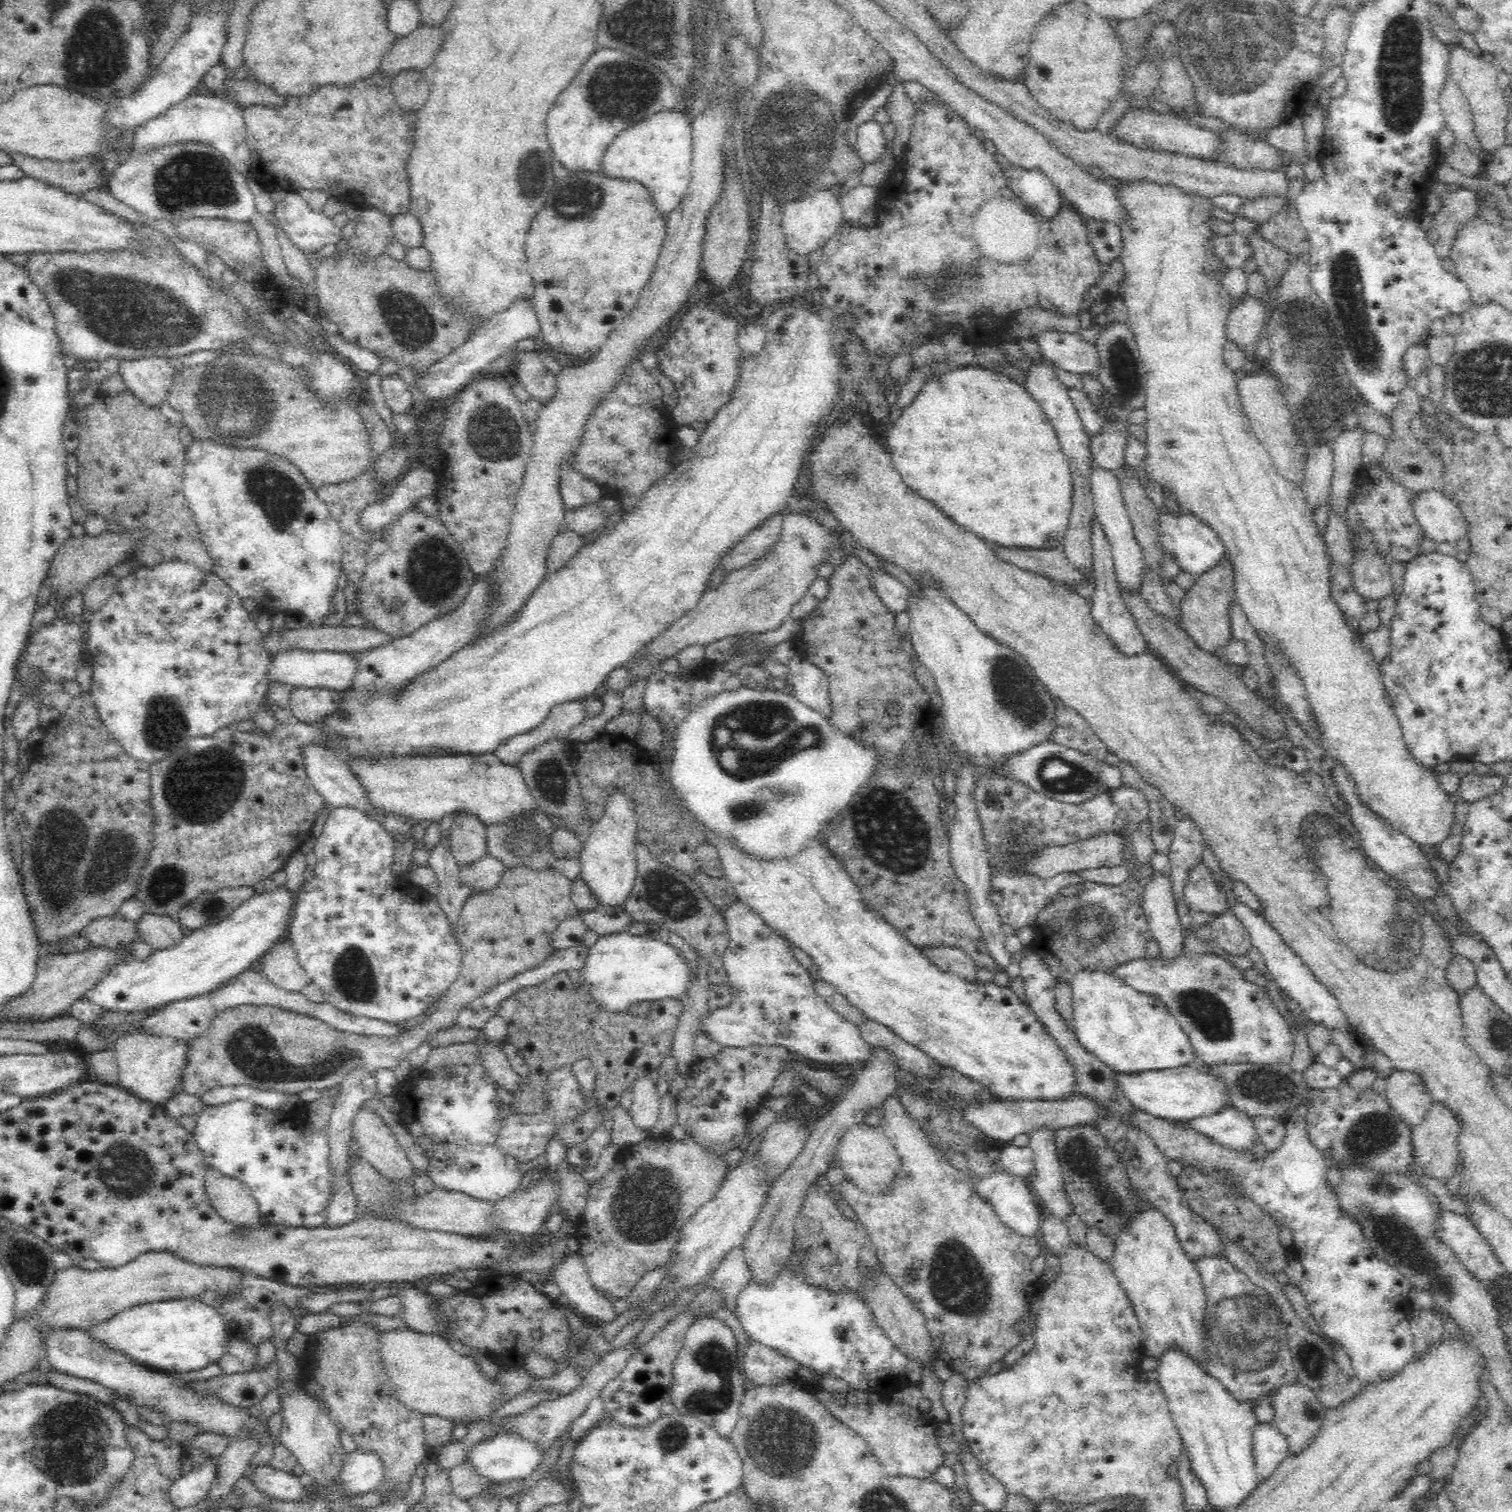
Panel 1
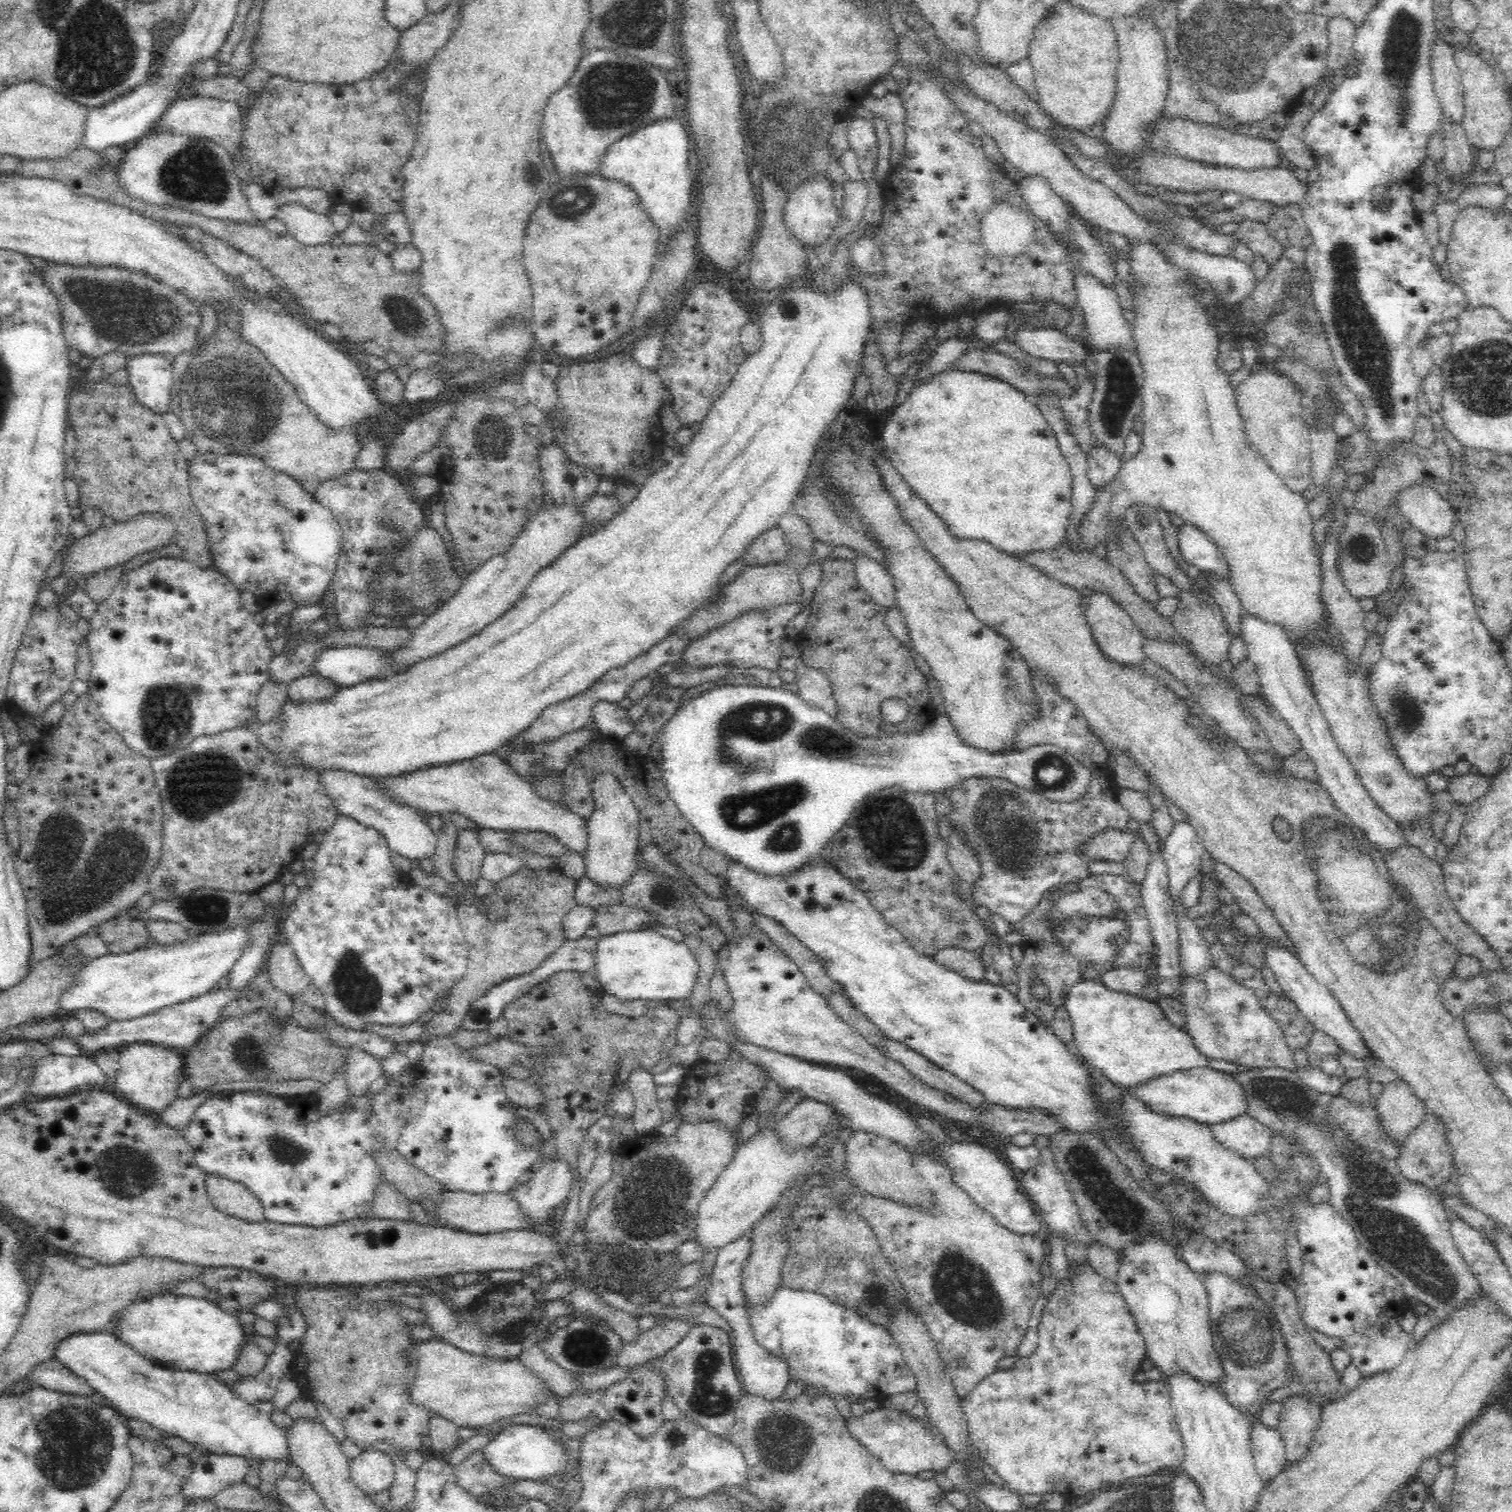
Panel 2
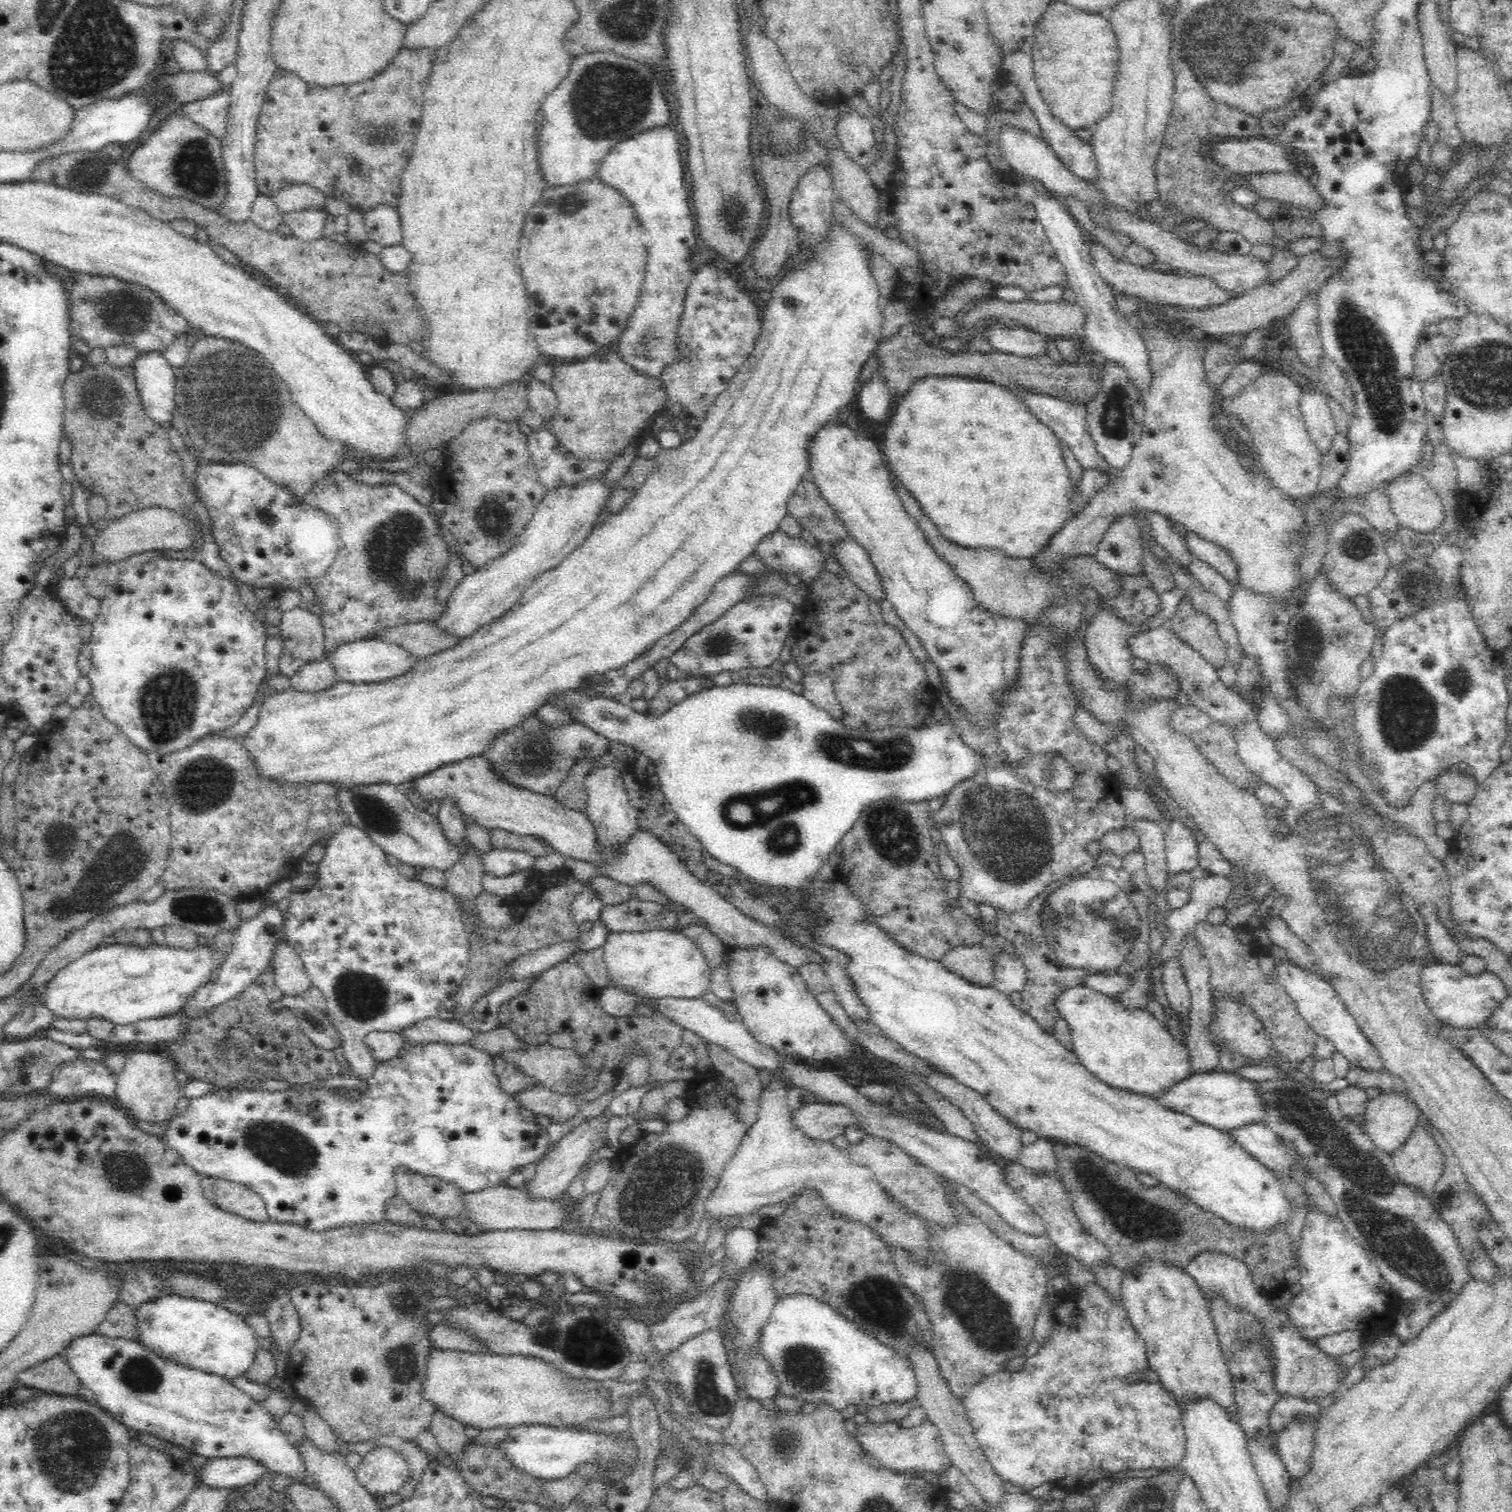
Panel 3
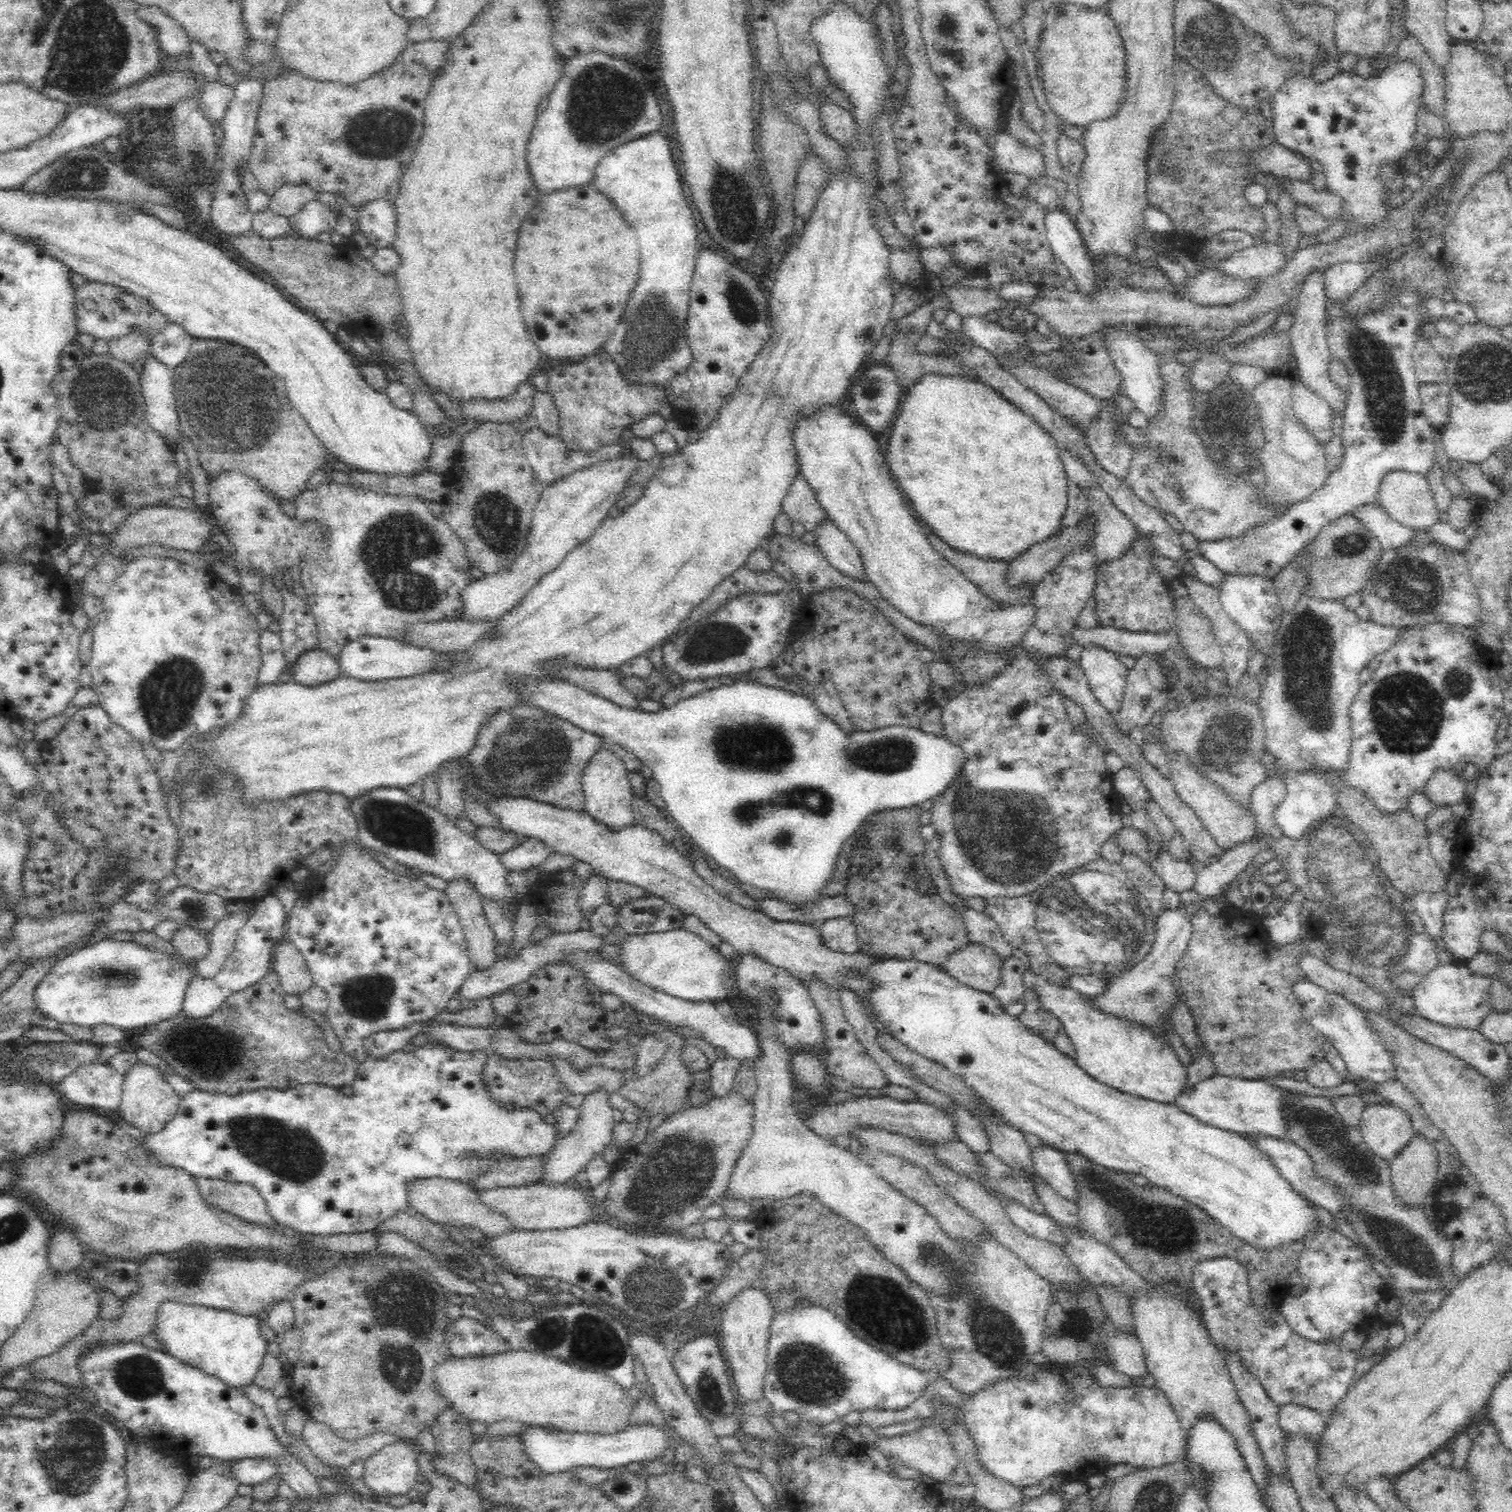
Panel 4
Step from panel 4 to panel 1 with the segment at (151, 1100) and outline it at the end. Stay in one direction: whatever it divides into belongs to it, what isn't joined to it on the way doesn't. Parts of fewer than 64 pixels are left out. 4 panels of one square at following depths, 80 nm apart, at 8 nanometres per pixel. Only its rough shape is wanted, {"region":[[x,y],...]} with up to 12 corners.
{"region":[[132,1034],[118,1087],[163,1107],[179,1092],[186,1044]]}

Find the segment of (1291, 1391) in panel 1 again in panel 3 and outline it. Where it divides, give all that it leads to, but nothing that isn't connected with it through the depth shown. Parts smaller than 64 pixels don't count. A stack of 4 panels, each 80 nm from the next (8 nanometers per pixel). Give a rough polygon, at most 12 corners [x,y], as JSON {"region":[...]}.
{"region":[[1315,1427],[1278,1431],[1278,1455],[1293,1482],[1312,1477]]}

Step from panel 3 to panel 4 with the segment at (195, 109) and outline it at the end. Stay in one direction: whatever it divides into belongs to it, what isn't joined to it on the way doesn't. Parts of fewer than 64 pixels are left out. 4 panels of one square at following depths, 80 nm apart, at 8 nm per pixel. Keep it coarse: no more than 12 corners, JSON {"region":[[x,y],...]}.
{"region":[[208,82],[200,100],[206,118],[222,121],[236,83]]}

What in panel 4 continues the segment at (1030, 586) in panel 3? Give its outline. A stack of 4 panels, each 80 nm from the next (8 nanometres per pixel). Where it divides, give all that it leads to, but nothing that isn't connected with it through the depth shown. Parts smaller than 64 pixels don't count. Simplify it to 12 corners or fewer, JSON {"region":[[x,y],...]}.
{"region":[[924,529],[932,546],[986,595],[1004,601],[1032,597],[1032,587],[1003,584],[1007,561],[962,554]]}

